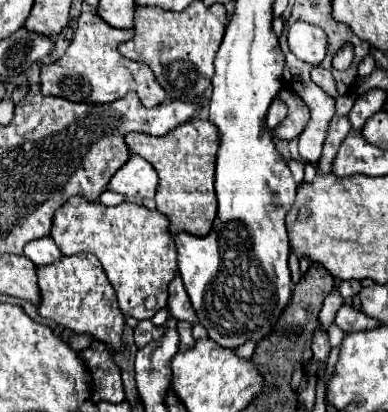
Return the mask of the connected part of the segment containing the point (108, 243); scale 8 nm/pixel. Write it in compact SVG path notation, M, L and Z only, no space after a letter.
M76 196L56 210L50 236L64 256L90 252L102 262L124 316L150 320L166 306L168 286L178 272L178 258L174 236L168 230L168 218L158 210L148 210L144 204L136 202L106 208Z

